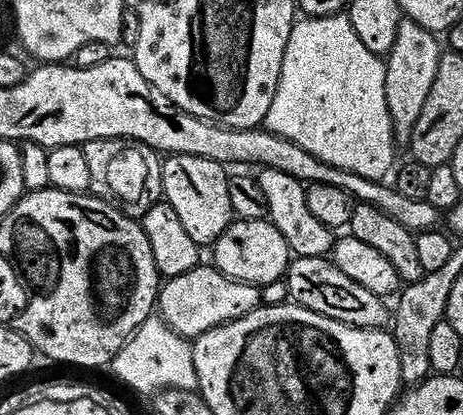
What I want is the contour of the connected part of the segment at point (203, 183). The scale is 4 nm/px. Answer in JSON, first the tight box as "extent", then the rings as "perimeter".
{"extent":[161,153,235,247],"perimeter":[[[174,153],[161,163],[161,191],[163,200],[179,215],[183,228],[199,247],[212,246],[213,240],[229,226],[235,214],[231,194],[227,191],[230,174],[226,166],[195,155]]]}

